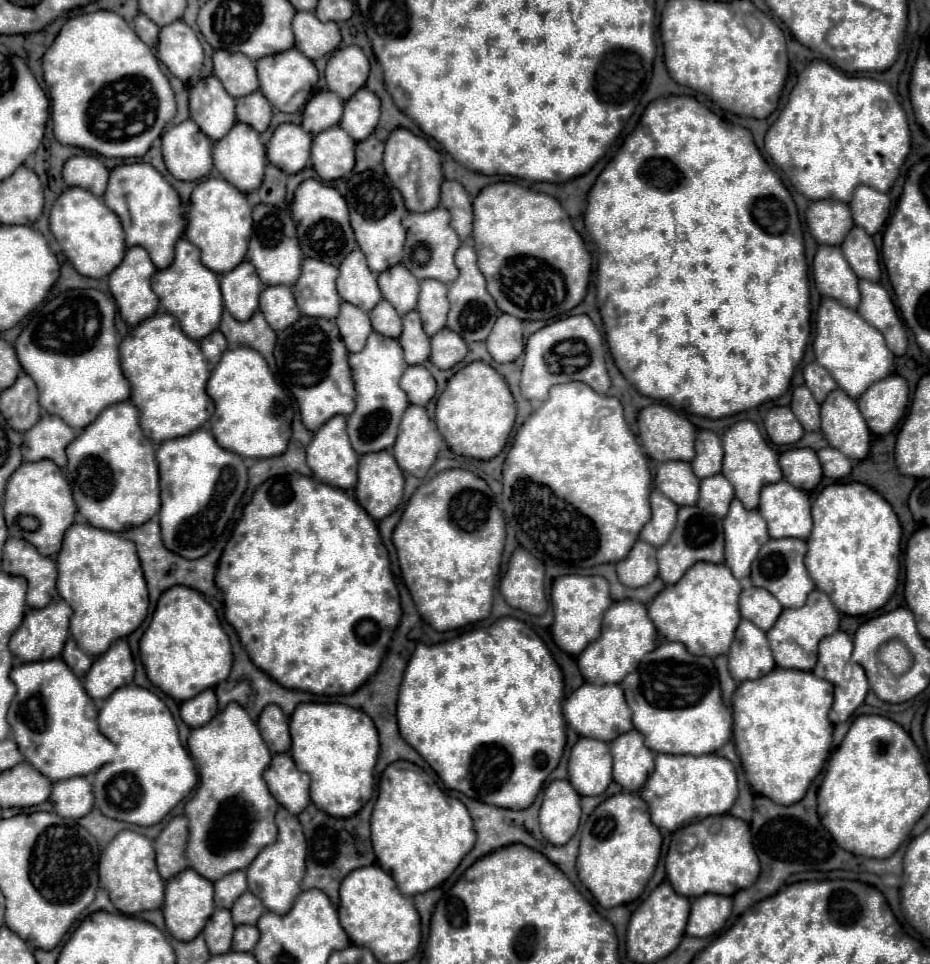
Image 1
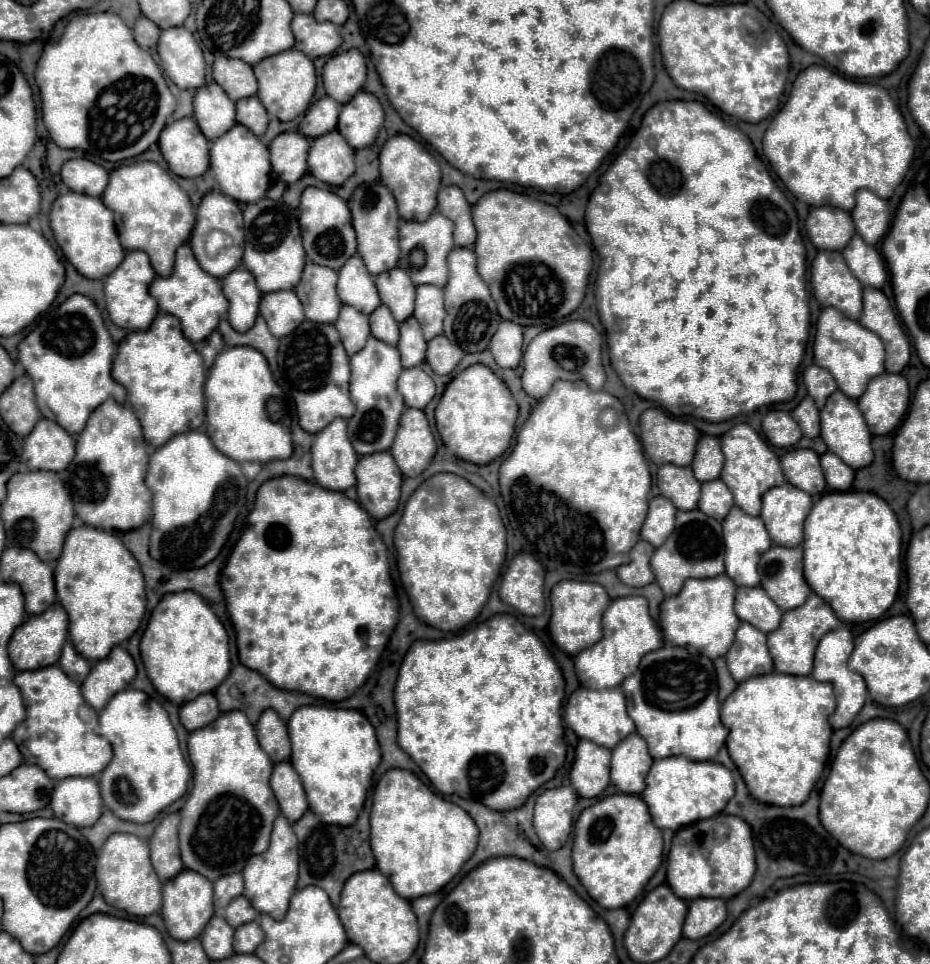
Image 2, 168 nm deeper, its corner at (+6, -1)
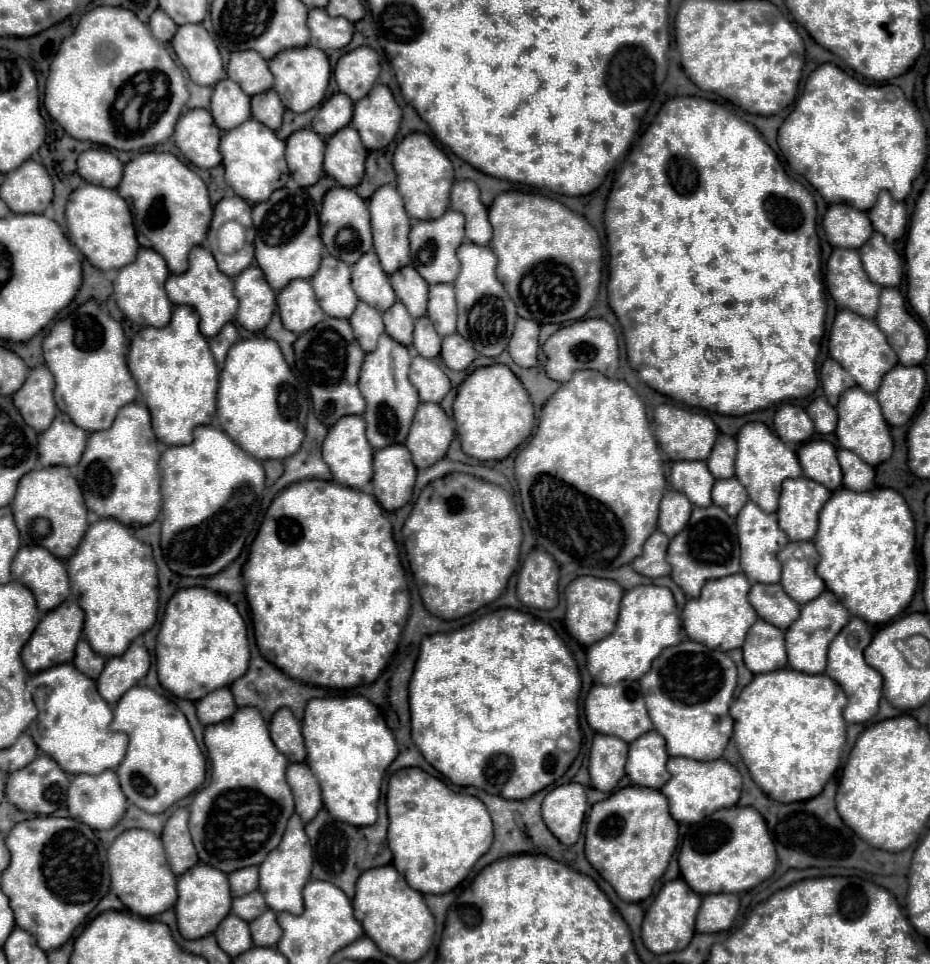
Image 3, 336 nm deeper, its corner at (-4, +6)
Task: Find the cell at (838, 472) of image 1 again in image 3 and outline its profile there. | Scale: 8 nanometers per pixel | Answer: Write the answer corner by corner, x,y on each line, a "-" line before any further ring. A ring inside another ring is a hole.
839,450
837,452
841,468
843,468
843,486
855,492
869,490
875,478
875,468
865,464
857,454
851,450

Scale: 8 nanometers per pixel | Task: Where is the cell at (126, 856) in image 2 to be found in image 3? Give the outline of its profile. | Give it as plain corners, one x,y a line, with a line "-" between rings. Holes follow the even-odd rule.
125,830
107,850
111,890
137,916
157,916
177,902
177,876
169,870
161,838
149,830

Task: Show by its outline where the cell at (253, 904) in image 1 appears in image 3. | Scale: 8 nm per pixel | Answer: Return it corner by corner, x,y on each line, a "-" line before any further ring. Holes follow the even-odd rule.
259,890
249,892
245,896
239,896
239,898
233,898
231,912
237,914
239,918
243,918
245,922
251,922
253,918
261,916
265,910
267,910
267,904
265,904
265,898

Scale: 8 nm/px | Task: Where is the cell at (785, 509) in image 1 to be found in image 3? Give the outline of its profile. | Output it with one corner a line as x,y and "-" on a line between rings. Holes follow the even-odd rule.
811,478
785,480
779,498
779,526
791,540
813,540
817,532
819,512
829,500
831,490

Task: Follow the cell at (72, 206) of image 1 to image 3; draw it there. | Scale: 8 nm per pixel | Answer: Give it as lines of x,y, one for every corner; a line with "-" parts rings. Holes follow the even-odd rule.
85,184
71,192
67,200
67,228
71,242
83,252
83,256
99,270
121,268
133,262
139,252
139,242
133,228
129,204
117,194
117,190

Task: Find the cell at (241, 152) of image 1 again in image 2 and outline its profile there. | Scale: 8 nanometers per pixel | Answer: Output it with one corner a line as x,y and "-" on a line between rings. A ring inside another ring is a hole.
239,123
211,143
211,171
219,183
219,189
241,203
261,201
273,181
269,149
259,141
259,137
255,137
245,125

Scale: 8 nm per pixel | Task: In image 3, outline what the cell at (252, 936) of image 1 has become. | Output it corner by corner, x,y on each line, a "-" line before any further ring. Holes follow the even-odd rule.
267,910
259,918
255,918
251,924
251,934
255,946
275,946
281,938
281,928
277,924
277,916
273,910

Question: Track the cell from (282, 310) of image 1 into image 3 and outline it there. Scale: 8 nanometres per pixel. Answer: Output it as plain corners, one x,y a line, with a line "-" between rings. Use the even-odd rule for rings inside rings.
297,280
277,294
277,306
287,330
303,334
325,318
309,280

